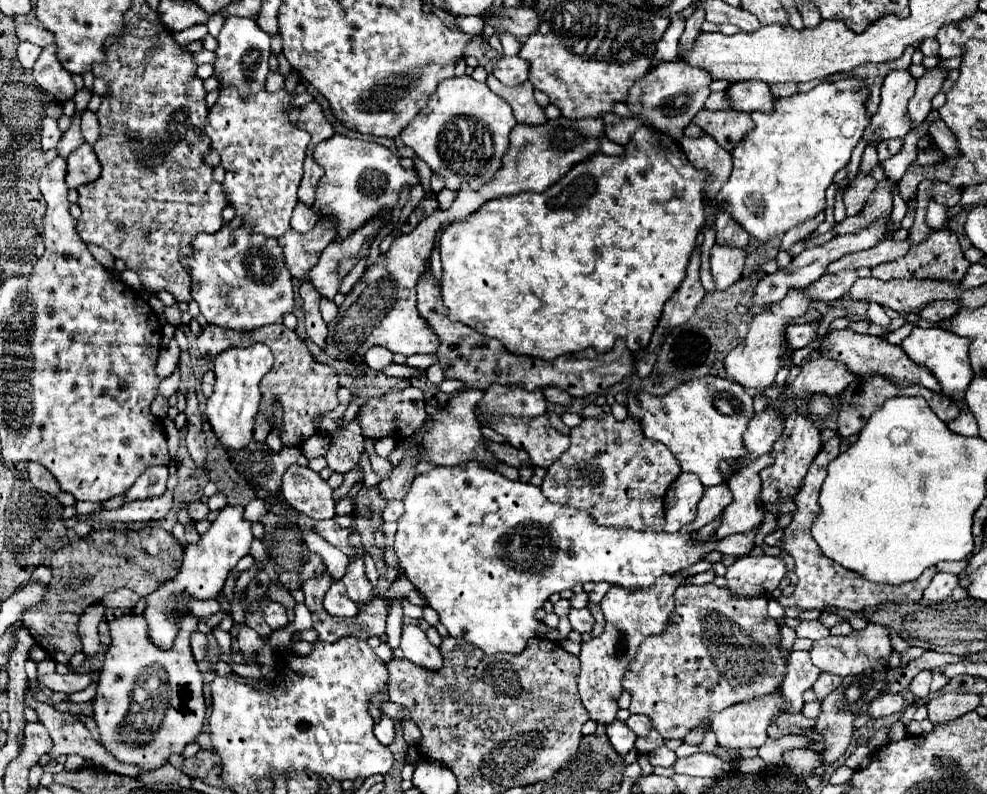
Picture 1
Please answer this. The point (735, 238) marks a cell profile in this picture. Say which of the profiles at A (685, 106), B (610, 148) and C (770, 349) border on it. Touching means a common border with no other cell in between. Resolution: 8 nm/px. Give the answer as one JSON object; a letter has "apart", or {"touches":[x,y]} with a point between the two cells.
{"A":"apart","B":"apart","C":"apart"}

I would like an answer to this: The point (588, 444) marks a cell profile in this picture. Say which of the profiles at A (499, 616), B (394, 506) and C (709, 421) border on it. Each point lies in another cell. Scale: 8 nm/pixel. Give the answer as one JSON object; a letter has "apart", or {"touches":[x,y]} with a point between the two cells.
{"A":{"touches":[594,516]},"B":"apart","C":{"touches":[658,440]}}

